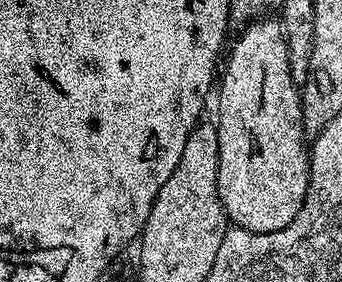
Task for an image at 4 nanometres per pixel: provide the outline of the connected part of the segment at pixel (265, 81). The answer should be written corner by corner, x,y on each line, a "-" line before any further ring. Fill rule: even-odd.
256,19
242,32
229,52
229,61
224,61
216,89
217,189
230,225
274,232
283,230
299,214
309,185
309,152
306,141
301,141
301,92
289,66
280,19

